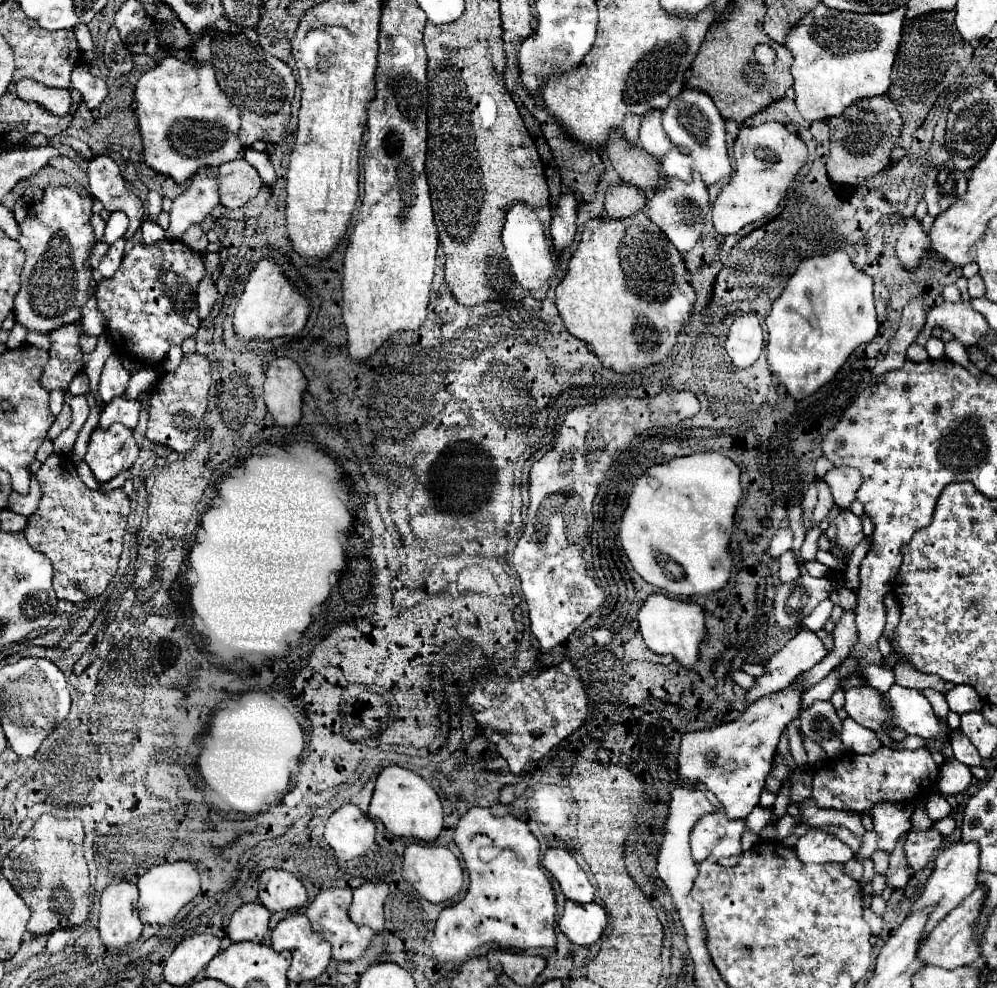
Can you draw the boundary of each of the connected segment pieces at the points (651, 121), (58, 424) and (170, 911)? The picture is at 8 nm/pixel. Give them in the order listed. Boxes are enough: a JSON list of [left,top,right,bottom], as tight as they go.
[[640,109,670,157],[48,403,70,439],[138,861,200,925]]

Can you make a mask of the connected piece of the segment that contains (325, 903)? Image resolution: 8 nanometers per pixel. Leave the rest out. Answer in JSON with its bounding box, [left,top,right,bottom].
[306,889,374,961]

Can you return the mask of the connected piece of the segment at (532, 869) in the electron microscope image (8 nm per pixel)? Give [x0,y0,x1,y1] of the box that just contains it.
[432,807,556,965]

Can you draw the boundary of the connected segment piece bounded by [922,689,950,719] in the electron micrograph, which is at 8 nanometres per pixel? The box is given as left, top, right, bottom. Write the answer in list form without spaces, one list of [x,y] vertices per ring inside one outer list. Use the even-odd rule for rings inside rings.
[[[924,689],[922,691],[922,695],[930,701],[930,705],[932,705],[932,709],[934,709],[934,713],[938,715],[938,717],[942,717],[942,719],[946,719],[946,715],[948,715],[948,703],[946,703],[946,699],[944,699],[944,695],[942,693],[938,693],[938,691],[934,691],[934,689]]]

